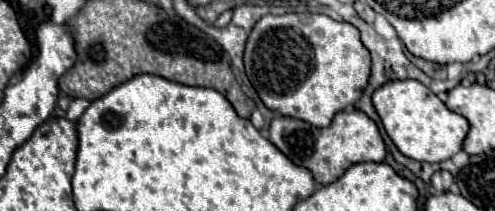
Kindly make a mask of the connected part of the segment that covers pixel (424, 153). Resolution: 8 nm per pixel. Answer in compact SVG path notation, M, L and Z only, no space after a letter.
M391 81L379 87L373 93L373 105L383 121L387 135L405 157L415 161L441 163L463 149L463 141L469 133L469 121L463 115L447 109L447 105L419 81Z

